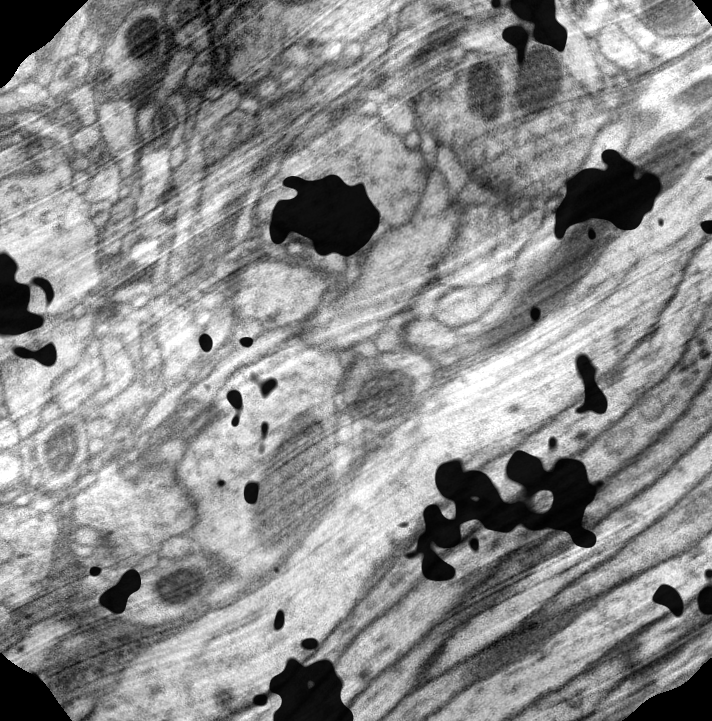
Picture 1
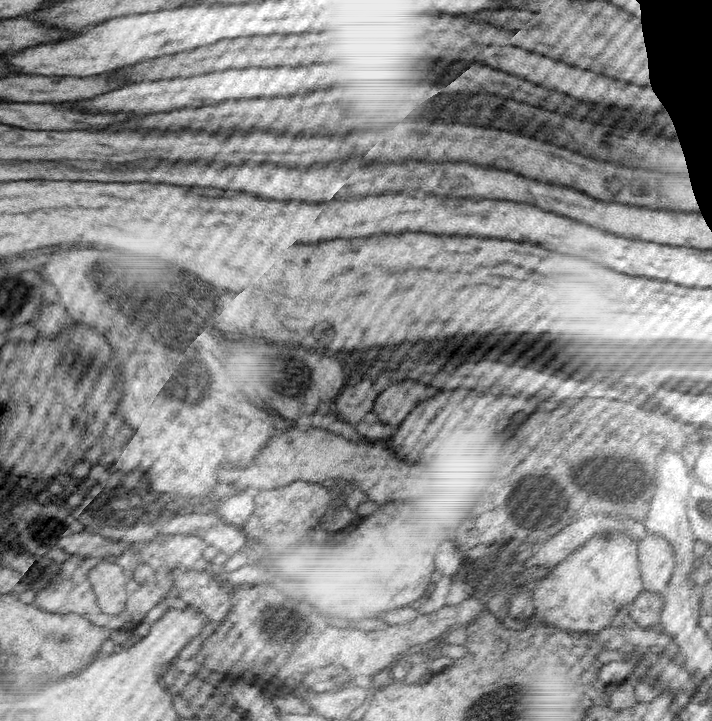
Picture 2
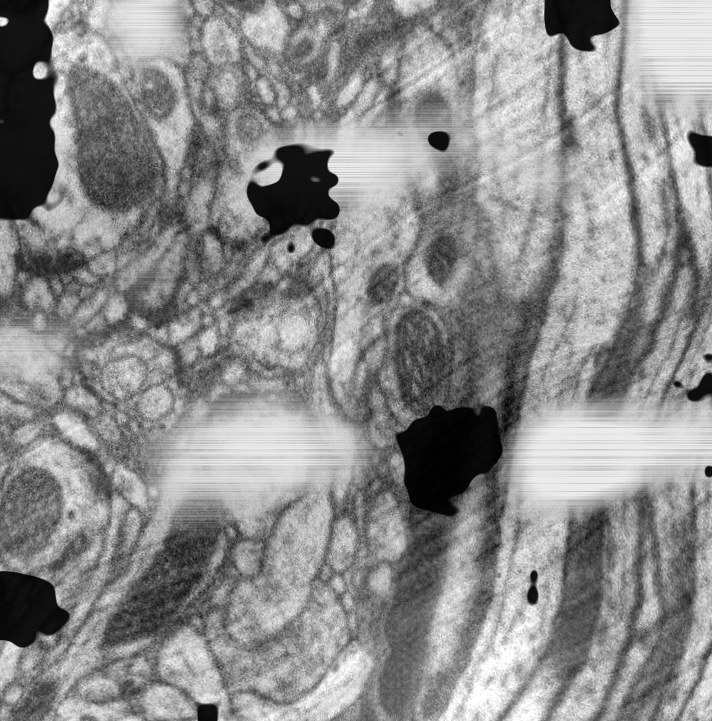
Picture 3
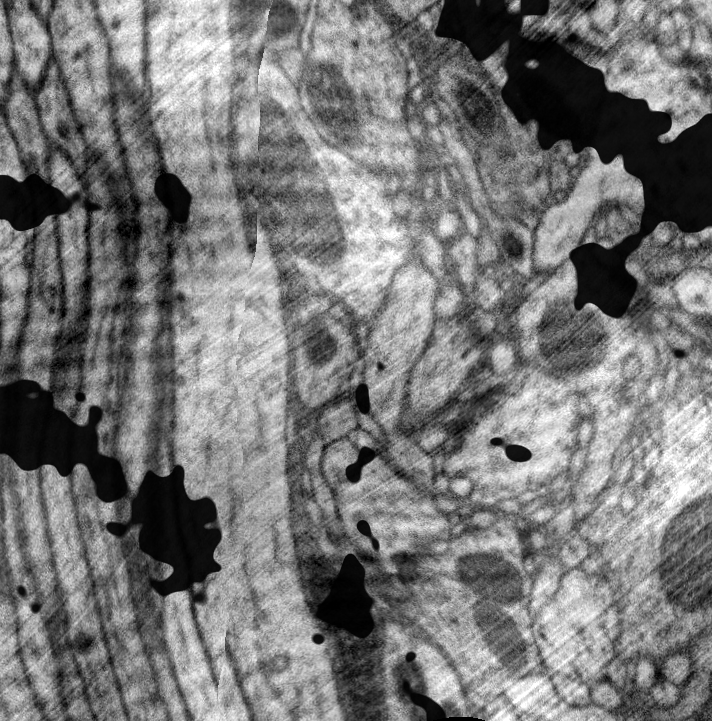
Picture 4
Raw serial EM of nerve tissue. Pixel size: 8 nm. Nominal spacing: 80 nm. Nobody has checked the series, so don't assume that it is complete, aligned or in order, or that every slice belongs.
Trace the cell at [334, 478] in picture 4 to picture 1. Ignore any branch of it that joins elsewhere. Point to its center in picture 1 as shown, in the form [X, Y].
[460, 306]

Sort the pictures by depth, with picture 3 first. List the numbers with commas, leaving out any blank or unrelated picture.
3, 1, 2, 4

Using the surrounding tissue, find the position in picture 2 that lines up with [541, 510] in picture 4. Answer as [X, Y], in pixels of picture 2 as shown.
[455, 578]

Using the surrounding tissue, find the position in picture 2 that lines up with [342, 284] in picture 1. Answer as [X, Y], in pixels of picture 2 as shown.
[331, 485]

